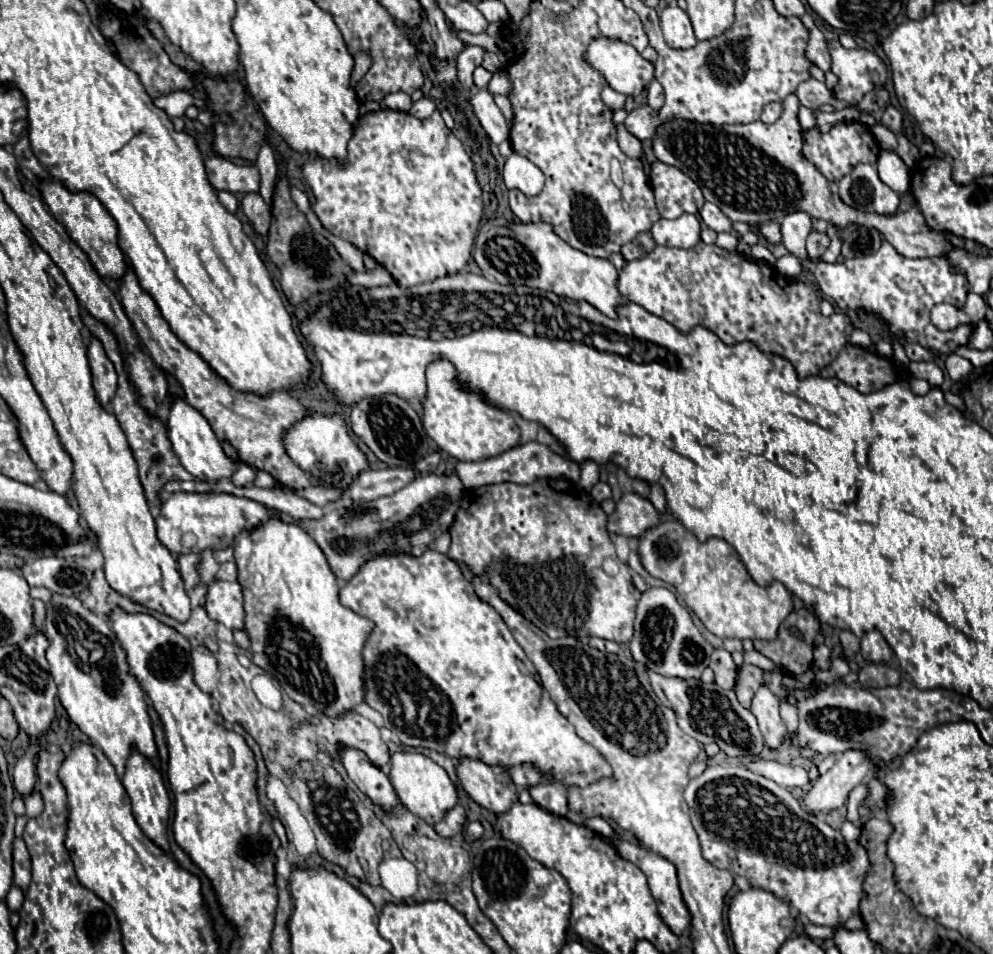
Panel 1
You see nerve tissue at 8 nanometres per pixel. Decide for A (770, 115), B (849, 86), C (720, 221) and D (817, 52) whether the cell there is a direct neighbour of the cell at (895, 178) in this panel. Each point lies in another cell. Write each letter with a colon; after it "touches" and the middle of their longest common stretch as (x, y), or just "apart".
A: apart
B: apart
C: apart
D: apart

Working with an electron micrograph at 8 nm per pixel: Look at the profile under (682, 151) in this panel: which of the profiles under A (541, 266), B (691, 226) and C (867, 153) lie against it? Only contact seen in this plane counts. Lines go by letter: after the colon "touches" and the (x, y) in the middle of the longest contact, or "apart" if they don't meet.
A: apart
B: apart
C: touches (812, 163)

